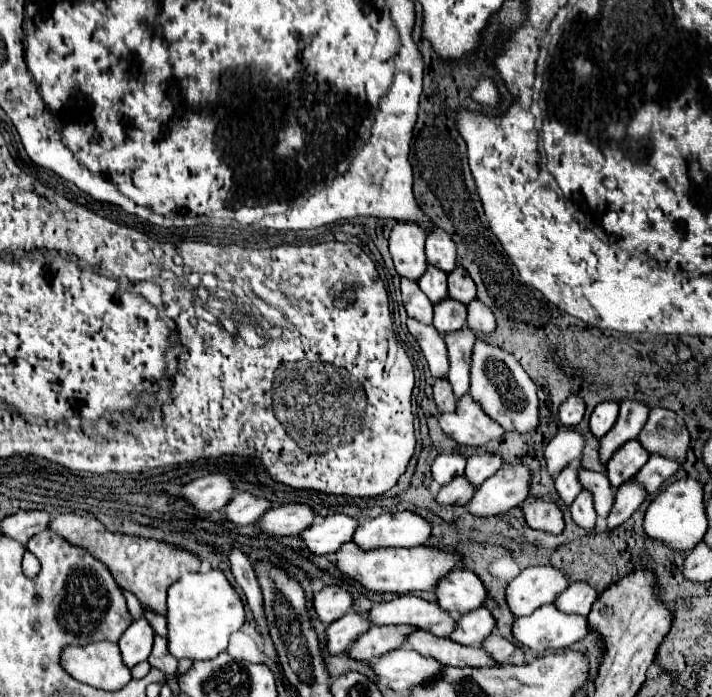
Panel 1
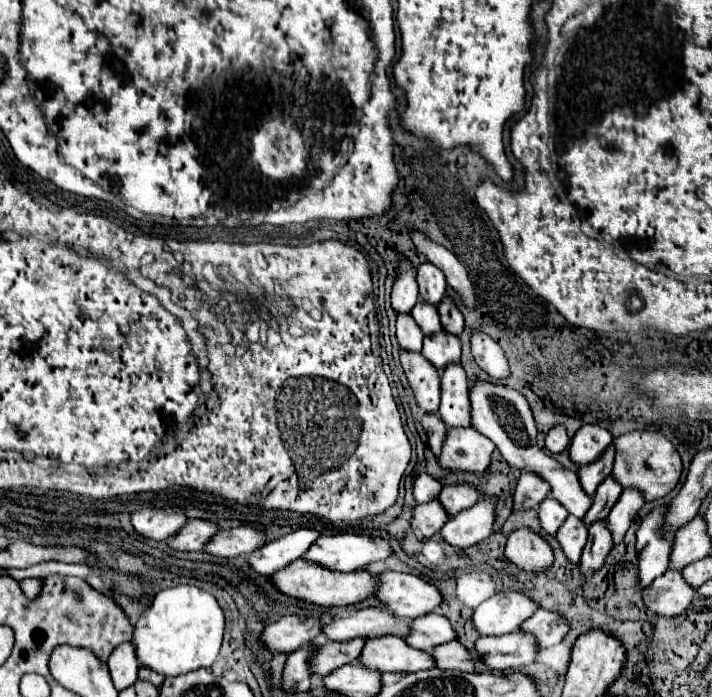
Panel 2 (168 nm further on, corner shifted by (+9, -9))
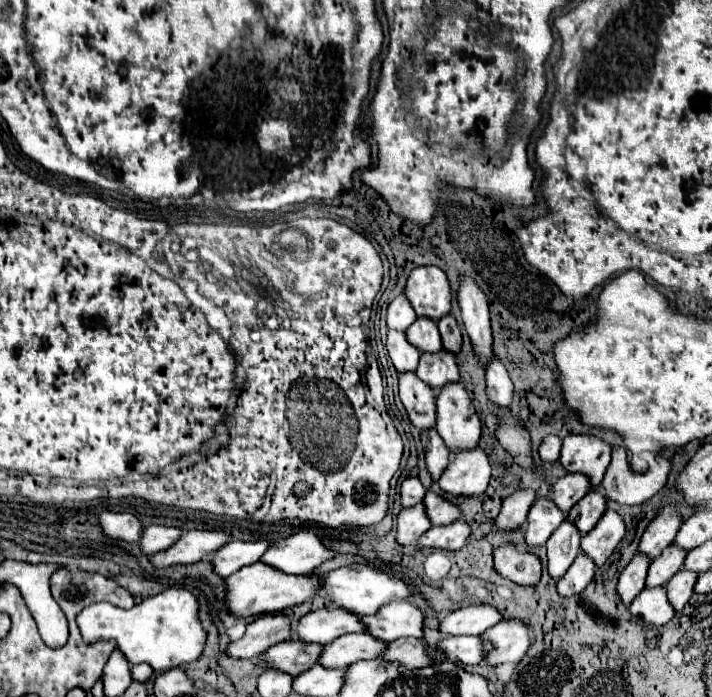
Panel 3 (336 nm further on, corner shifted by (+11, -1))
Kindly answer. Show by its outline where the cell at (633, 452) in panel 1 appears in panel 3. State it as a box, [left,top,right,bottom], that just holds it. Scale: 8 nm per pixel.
[566,488,606,534]

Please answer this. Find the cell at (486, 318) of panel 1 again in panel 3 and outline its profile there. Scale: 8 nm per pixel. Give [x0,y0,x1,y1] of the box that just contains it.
[486,358,512,408]

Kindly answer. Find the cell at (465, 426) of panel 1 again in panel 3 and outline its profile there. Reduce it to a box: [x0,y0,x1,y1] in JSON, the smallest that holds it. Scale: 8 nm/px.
[438,448,490,496]

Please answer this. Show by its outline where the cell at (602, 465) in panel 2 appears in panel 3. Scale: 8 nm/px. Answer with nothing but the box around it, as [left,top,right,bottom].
[552,474,588,514]

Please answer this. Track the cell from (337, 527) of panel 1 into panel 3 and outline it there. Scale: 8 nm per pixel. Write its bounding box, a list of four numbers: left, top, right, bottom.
[210,540,272,578]

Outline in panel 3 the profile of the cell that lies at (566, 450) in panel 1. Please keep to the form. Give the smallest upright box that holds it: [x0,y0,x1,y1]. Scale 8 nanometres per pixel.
[496,490,536,532]

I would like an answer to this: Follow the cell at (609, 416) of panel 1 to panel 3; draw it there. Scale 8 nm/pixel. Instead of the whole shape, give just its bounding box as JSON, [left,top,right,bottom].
[560,434,612,488]

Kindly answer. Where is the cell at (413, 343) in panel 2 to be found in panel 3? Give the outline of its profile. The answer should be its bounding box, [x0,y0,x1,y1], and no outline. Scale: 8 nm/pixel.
[386,330,420,372]

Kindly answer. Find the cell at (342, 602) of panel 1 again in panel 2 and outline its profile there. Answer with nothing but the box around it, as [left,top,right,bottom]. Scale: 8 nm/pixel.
[262,614,322,652]

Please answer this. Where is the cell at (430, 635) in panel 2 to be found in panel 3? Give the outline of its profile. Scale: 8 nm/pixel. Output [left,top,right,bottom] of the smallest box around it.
[360,600,422,642]

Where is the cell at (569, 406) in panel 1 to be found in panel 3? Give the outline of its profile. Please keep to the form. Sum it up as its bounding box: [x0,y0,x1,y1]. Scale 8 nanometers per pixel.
[540,436,562,464]

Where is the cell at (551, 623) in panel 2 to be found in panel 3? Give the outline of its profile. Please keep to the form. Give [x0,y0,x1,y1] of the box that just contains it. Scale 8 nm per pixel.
[480,620,532,666]

